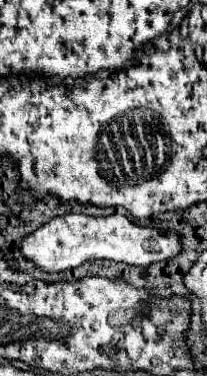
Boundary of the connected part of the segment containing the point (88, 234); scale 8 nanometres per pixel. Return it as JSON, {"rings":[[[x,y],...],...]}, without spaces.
{"rings":[[[69,213],[25,235],[19,245],[19,251],[27,261],[37,265],[45,273],[63,273],[73,267],[79,267],[89,259],[113,259],[137,267],[149,267],[151,263],[175,257],[181,251],[181,245],[175,233],[163,233],[157,229],[135,225],[119,213],[109,217],[87,217]]]}

